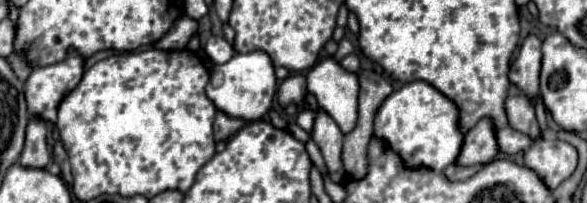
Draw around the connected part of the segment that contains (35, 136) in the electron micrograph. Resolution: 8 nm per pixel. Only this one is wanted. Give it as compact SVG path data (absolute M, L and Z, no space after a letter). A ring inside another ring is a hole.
M29 119L27 125L27 137L25 137L25 147L19 157L19 163L23 167L33 167L33 169L45 169L47 163L51 161L51 155L47 151L47 141L45 141L45 123L41 119Z

